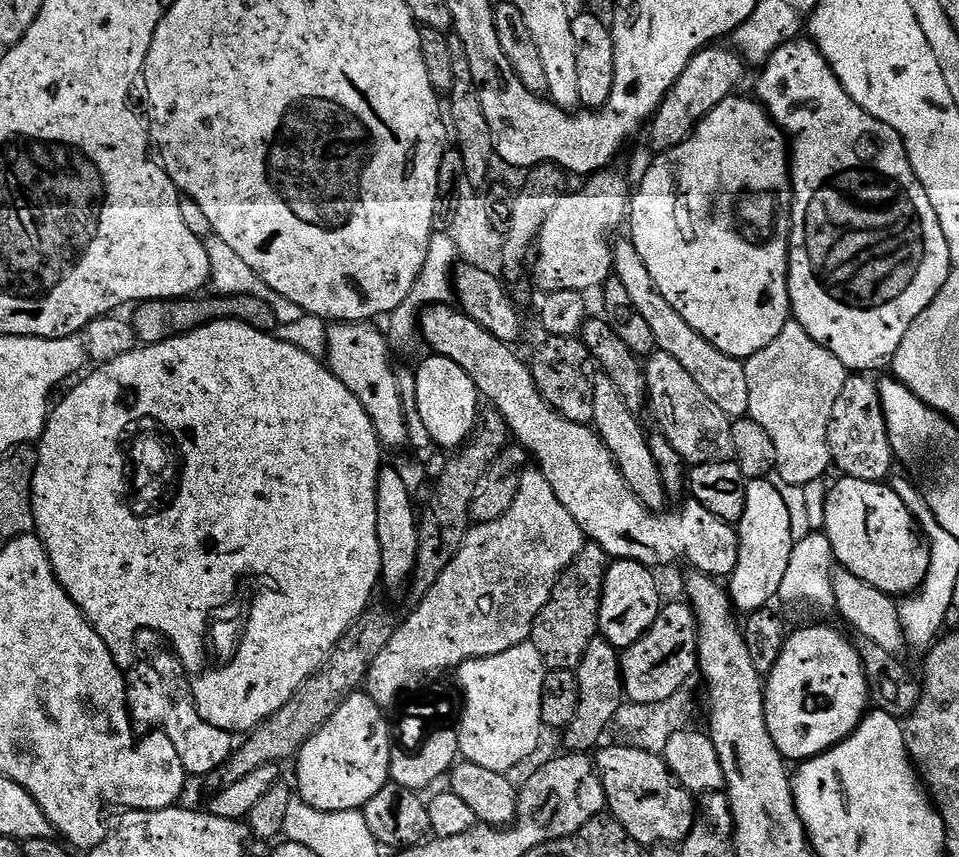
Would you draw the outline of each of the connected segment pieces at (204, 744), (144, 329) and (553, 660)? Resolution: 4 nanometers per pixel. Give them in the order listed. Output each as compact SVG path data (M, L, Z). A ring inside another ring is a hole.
M175 654L167 655L144 660L141 664L140 661L133 663L127 669L128 712L132 715L133 725L164 732L166 738L174 742L174 750L178 750L178 758L182 758L182 766L189 777L206 778L232 757L234 736L226 730L218 730L218 726L210 726L210 722L198 714L184 664Z
M197 294L183 296L181 300L142 300L131 309L130 323L137 341L141 345L161 344L175 336L185 336L215 320L237 320L259 332L275 333L278 325L274 310L253 296L222 296L219 294Z
M585 543L574 562L560 575L560 581L554 586L552 597L532 627L530 642L542 654L545 669L553 672L571 672L582 662L586 646L600 630L600 603L602 590L606 582L610 558L602 546Z

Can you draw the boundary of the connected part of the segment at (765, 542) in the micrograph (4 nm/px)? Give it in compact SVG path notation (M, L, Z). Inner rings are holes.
M771 479L749 480L746 490L746 510L742 510L742 518L738 525L740 546L738 548L738 566L734 566L726 587L731 595L733 605L740 614L751 614L759 608L769 607L780 595L782 577L790 567L790 554L795 546L795 538L790 534L790 513L786 510L786 501L778 494L778 486Z

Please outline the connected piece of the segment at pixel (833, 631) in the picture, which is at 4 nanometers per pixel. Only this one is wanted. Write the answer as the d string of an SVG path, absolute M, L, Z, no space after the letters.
M800 628L797 632L793 631L788 637L788 641L784 643L782 654L778 654L778 662L774 662L774 670L769 672L766 677L766 687L764 689L764 705L766 706L766 726L770 726L770 738L774 738L774 746L778 746L778 750L789 761L803 762L818 756L822 752L827 752L835 744L841 744L847 736L860 725L866 713L869 711L870 705L870 689L868 687L868 675L864 669L864 664L860 661L860 654L855 643L851 644L842 633L836 628Z

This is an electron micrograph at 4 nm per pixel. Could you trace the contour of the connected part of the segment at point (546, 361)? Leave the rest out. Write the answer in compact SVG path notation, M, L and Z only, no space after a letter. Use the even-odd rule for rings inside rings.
M548 336L545 344L530 359L532 377L538 386L540 396L562 418L579 424L592 424L594 418L594 361L584 341L571 336L558 338Z

